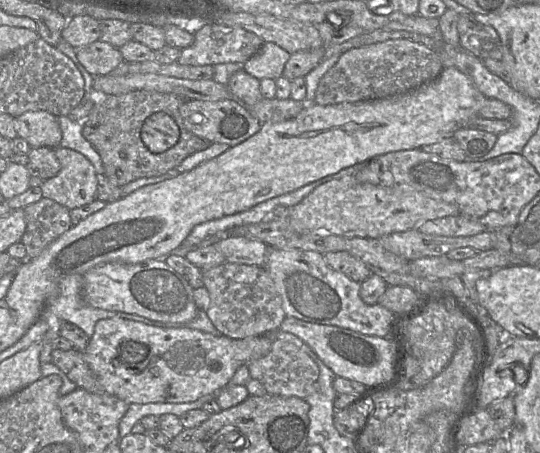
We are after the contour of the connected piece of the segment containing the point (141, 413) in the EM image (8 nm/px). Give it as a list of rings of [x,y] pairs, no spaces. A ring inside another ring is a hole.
[[[222,391],[202,396],[201,398],[189,403],[147,403],[130,404],[126,414],[120,421],[119,434],[124,437],[132,433],[132,428],[136,423],[147,415],[161,416],[164,414],[174,414],[180,417],[185,412],[192,409],[202,409],[202,406],[213,399]]]

